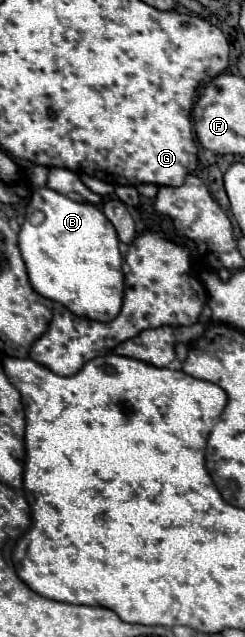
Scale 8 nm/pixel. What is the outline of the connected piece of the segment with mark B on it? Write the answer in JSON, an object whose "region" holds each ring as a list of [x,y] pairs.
{"region":[[[39,188],[29,196],[26,220],[30,222],[21,226],[19,250],[25,260],[33,290],[47,300],[63,304],[77,316],[85,316],[99,322],[111,322],[119,314],[123,302],[123,257],[119,252],[117,232],[113,224],[109,224],[101,208],[89,202],[73,202],[71,198],[51,188]]]}

